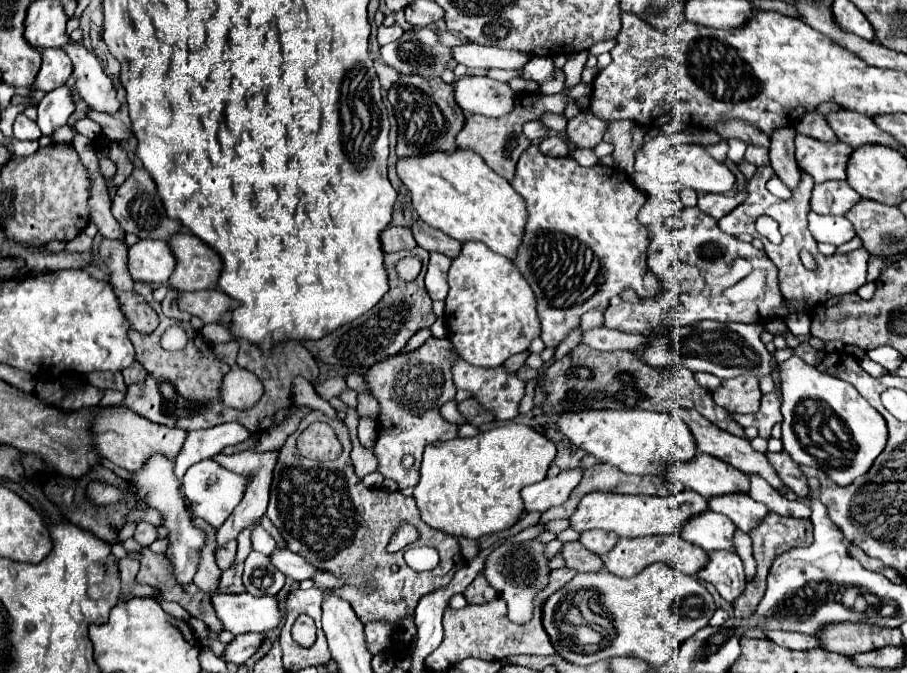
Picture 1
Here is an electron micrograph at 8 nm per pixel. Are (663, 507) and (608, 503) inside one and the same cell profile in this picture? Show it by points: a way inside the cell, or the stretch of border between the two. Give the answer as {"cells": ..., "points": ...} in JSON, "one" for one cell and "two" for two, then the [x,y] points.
{"cells":"one","points":[[641,508]]}

